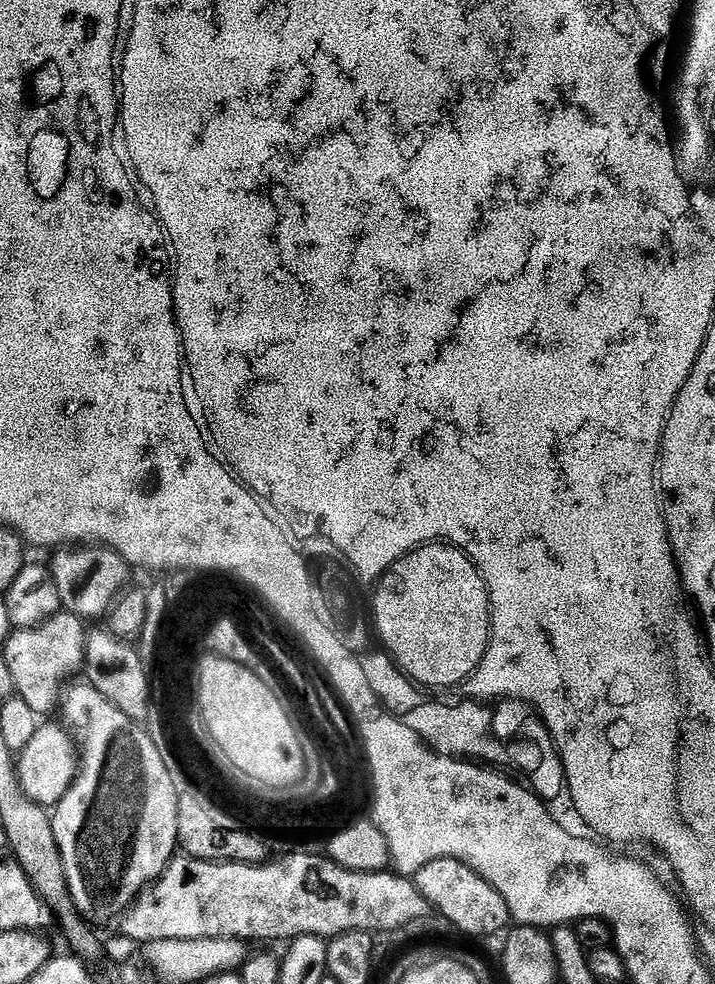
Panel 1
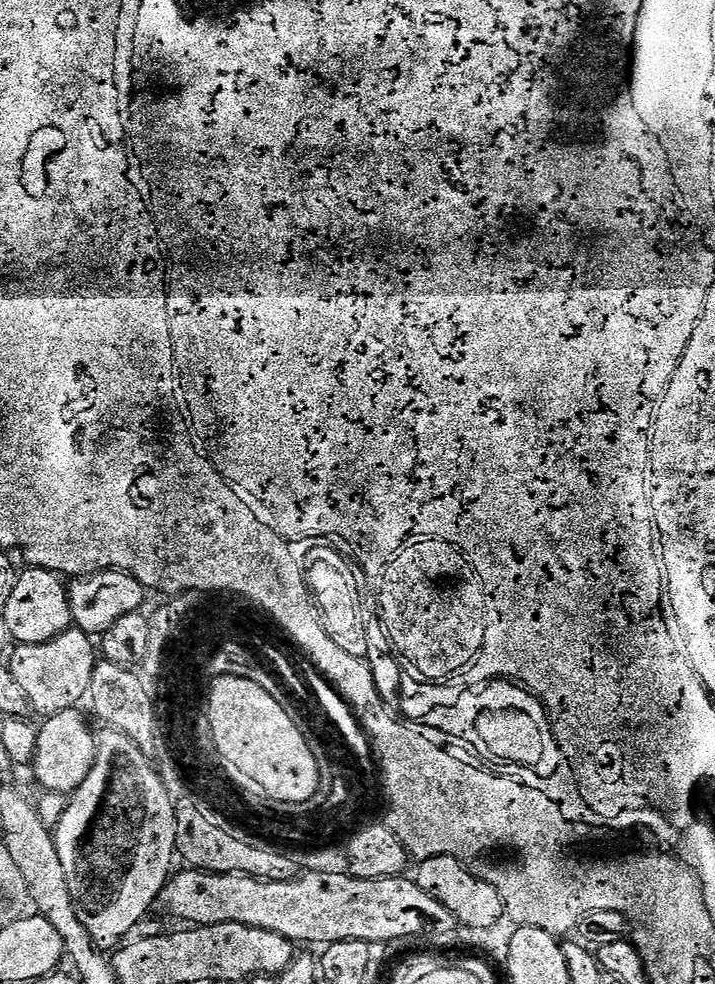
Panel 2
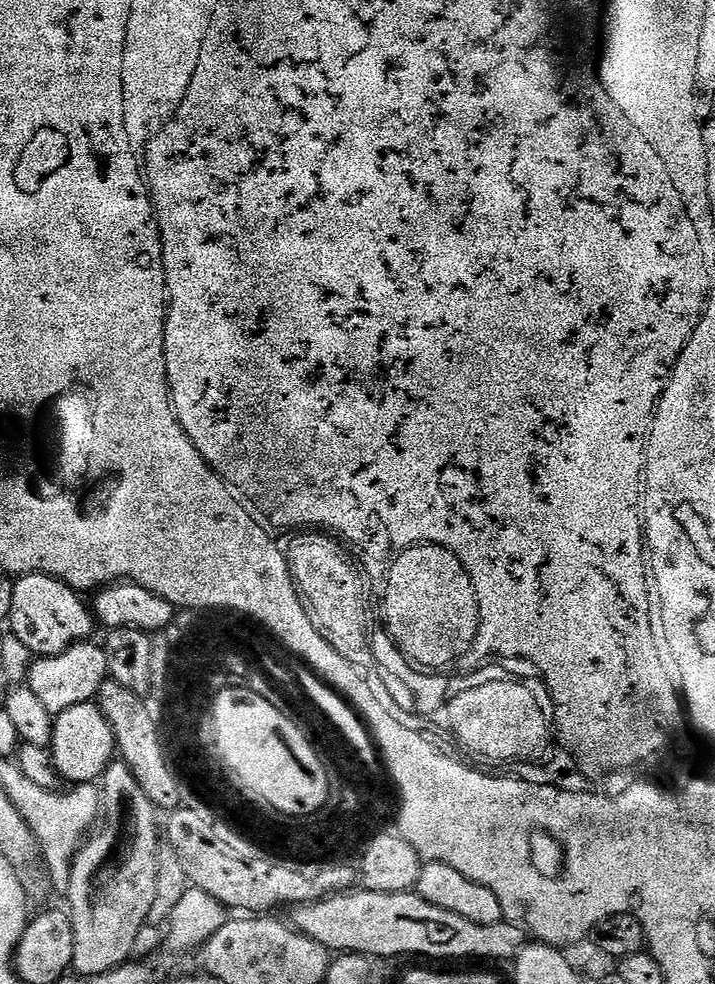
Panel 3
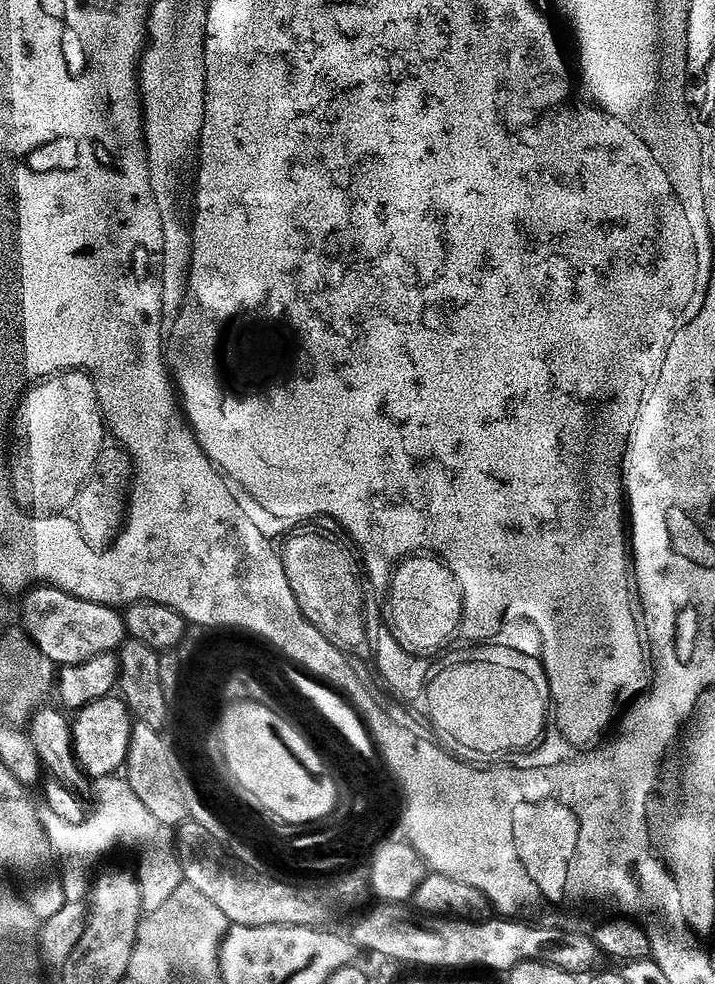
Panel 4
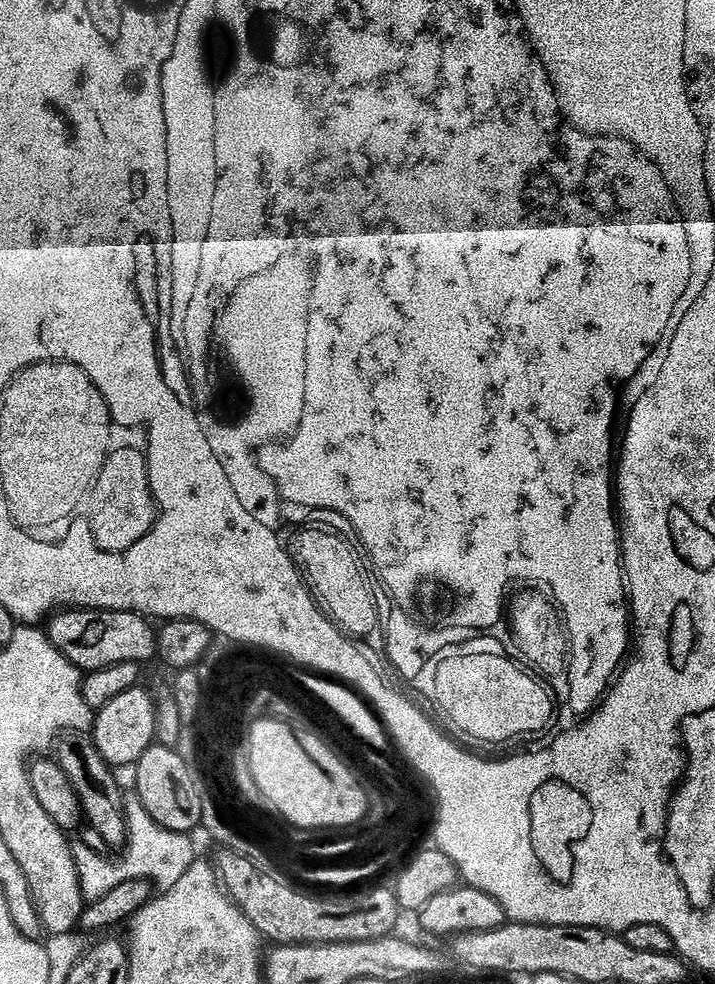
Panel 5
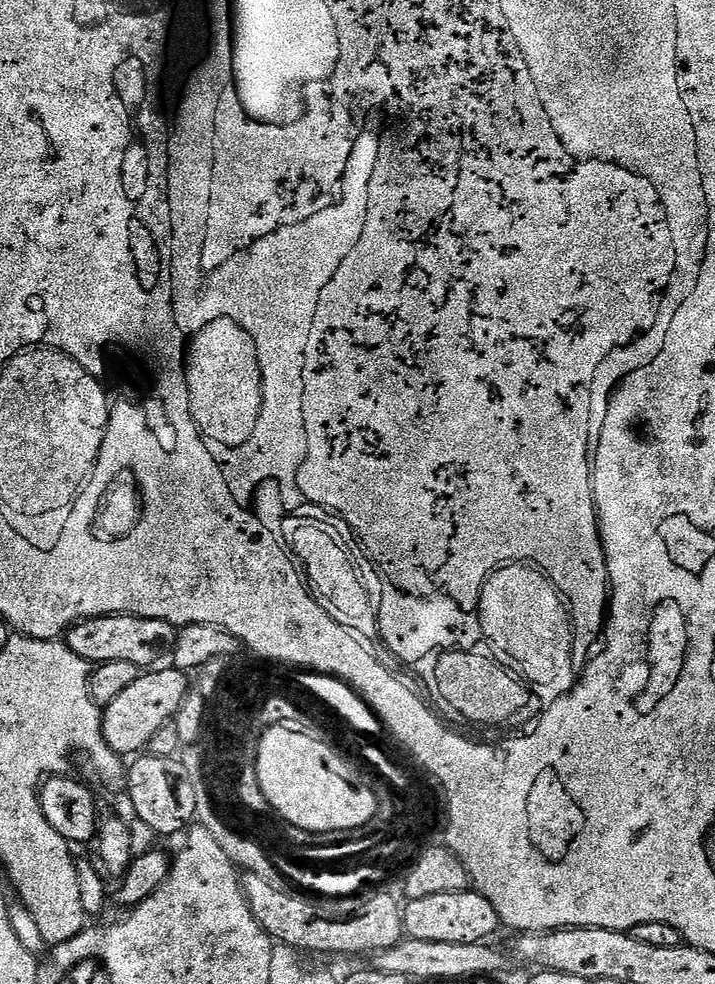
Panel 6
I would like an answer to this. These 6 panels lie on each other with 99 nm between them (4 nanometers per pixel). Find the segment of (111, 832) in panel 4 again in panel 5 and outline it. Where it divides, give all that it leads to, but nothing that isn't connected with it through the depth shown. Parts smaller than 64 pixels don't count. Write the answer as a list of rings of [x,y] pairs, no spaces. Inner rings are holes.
[[[131,800],[124,806],[127,836],[124,852],[118,858],[108,858],[86,846],[73,847],[73,864],[76,877],[80,883],[80,894],[83,899],[95,900],[103,897],[113,887],[125,880],[142,880],[154,883],[175,883],[182,874],[195,863],[194,844],[187,833],[170,831],[160,827],[137,800]]]

